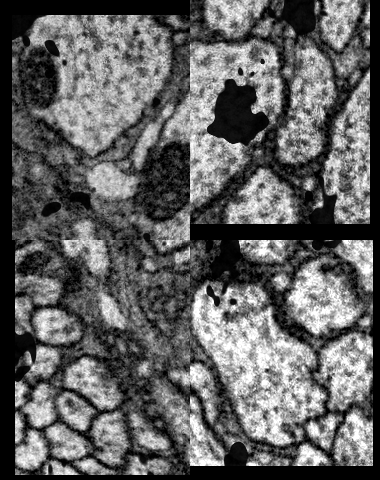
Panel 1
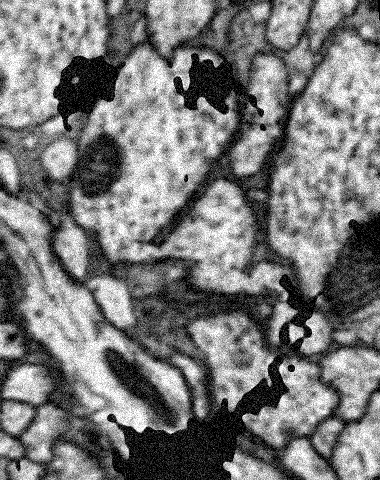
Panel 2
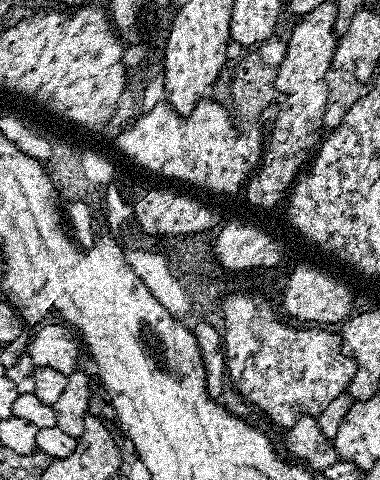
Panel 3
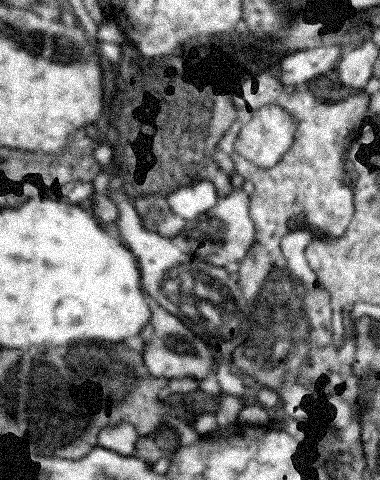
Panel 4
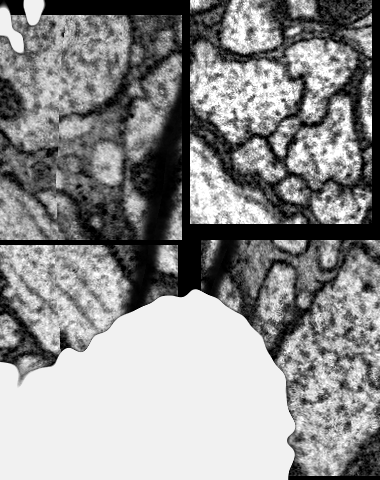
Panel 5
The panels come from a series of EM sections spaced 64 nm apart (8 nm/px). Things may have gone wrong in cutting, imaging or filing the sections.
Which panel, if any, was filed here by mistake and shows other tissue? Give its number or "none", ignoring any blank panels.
4

